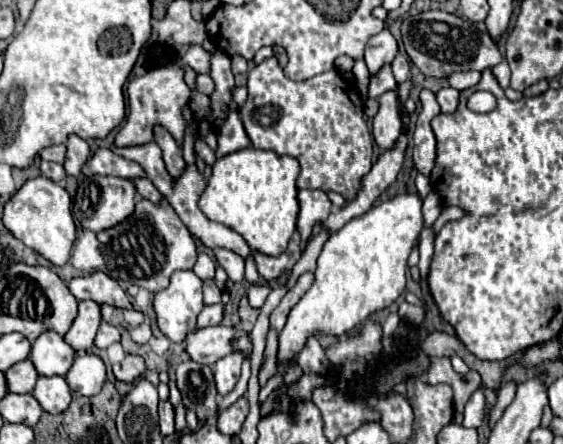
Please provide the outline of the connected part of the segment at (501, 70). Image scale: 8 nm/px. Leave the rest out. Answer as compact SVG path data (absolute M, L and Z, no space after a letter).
M502 62L502 64L498 64L498 66L492 68L492 74L498 80L498 84L506 90L508 88L508 82L510 82L510 66L506 62Z

